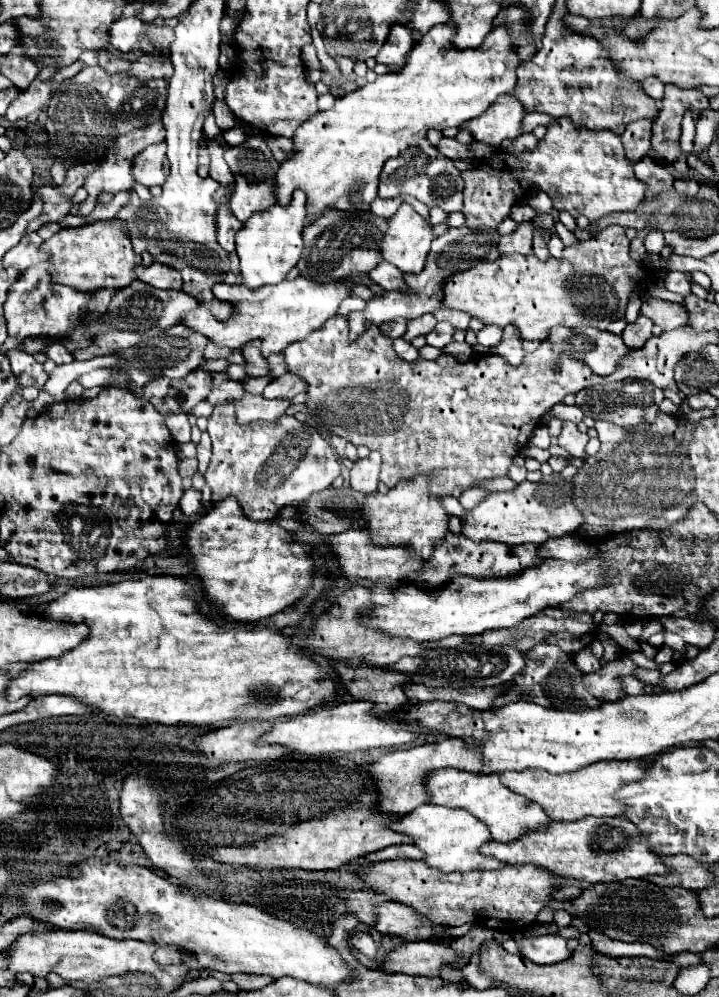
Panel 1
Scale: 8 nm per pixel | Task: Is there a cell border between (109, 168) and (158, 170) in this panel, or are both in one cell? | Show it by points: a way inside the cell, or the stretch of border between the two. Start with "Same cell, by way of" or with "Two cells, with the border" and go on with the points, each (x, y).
Two cells, with the border (135, 183), (133, 177), (133, 157), (137, 157), (137, 155), (141, 153), (141, 151), (144, 151), (149, 145), (165, 142)

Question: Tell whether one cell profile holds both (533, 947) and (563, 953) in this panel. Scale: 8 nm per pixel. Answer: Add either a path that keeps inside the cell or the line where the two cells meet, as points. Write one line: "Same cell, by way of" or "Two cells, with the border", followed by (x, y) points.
Same cell, by way of (545, 957)

